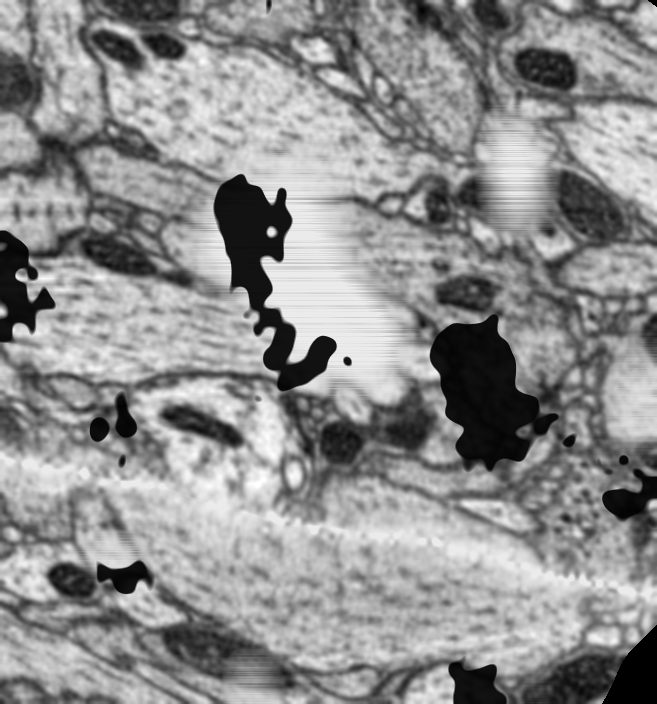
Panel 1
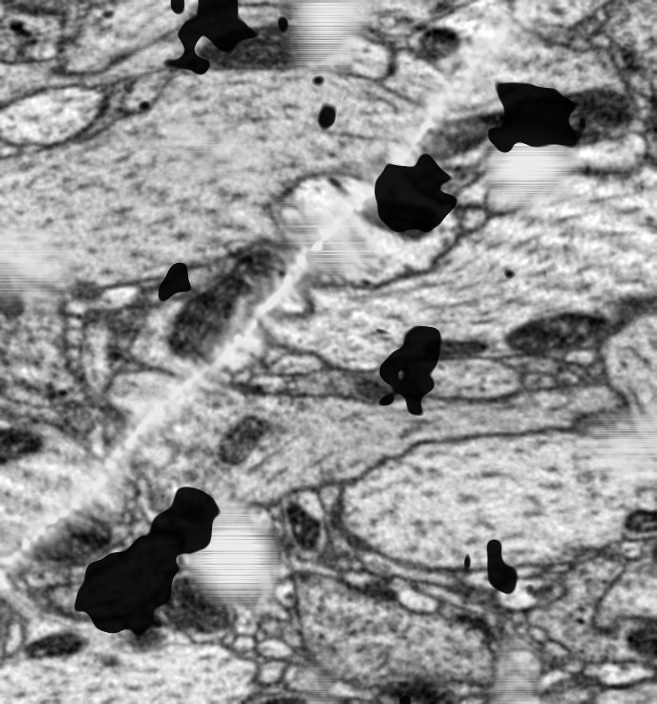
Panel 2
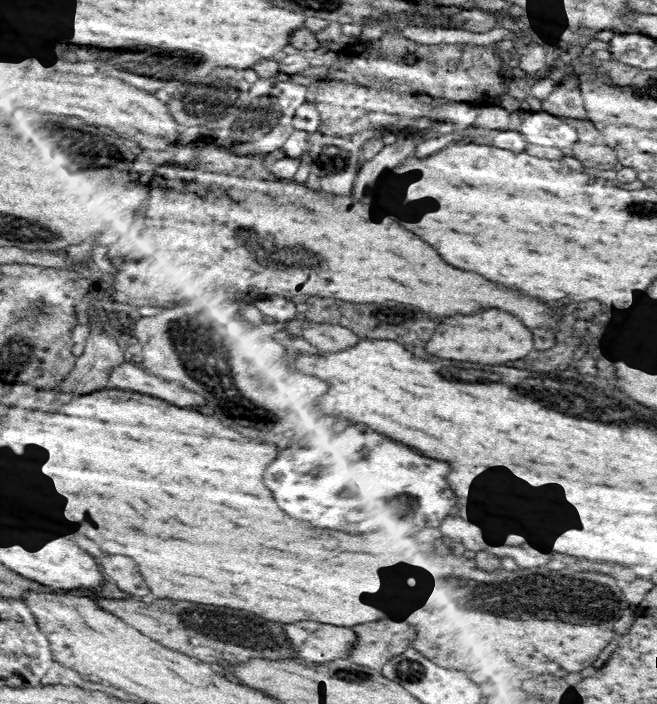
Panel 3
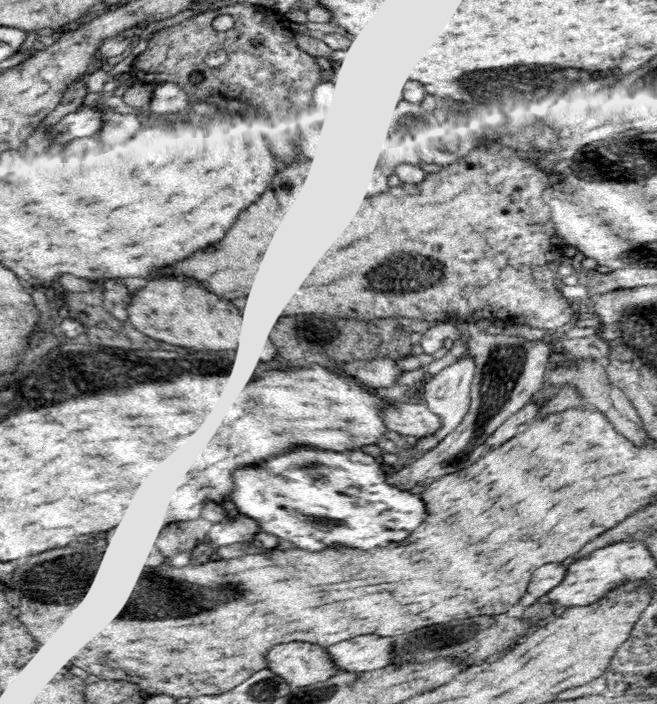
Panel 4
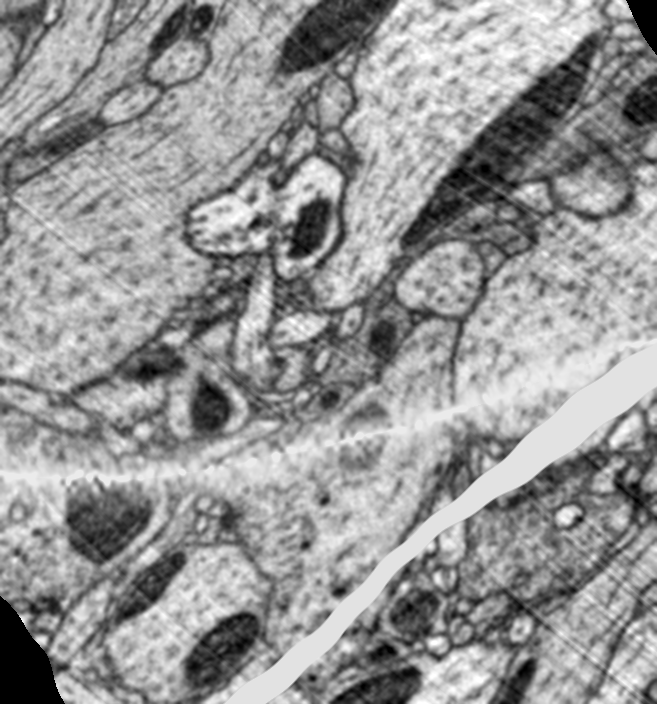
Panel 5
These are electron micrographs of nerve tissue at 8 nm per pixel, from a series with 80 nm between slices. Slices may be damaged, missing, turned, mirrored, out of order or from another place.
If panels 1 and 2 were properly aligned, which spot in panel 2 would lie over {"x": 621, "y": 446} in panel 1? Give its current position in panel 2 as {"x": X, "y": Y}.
{"x": 35, "y": 437}

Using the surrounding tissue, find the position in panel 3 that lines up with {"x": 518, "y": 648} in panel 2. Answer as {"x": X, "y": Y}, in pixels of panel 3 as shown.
{"x": 527, "y": 68}

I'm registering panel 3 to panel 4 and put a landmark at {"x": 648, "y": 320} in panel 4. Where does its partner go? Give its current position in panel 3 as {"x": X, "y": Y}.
{"x": 41, "y": 306}

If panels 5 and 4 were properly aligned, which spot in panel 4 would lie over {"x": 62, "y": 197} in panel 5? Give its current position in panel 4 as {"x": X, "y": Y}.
{"x": 476, "y": 583}

